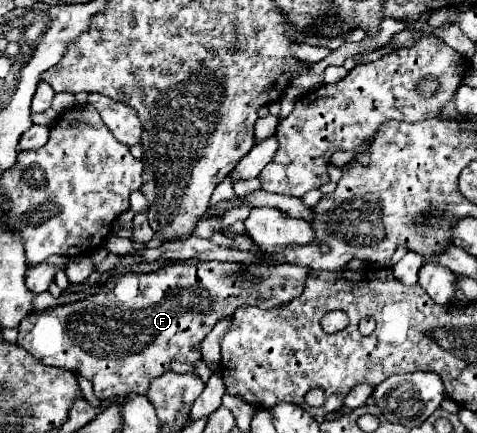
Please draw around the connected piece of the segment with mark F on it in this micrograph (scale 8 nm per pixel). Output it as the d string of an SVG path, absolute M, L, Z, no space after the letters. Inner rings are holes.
M201 261L197 265L187 265L187 263L173 263L167 265L159 271L153 273L127 273L127 275L119 275L115 279L107 279L105 283L101 283L97 287L97 291L85 299L67 303L67 305L57 305L45 311L33 311L27 317L23 317L21 325L19 325L19 341L17 345L21 345L23 349L27 349L29 353L33 353L33 357L37 357L41 363L45 365L53 365L53 367L61 367L61 369L69 369L75 371L79 375L83 375L85 379L89 379L93 383L93 391L99 399L109 399L109 397L125 397L129 393L137 393L137 395L145 395L151 381L161 377L163 373L171 371L171 363L173 361L185 361L185 363L197 363L201 359L201 341L209 335L209 331L215 327L215 323L225 317L231 315L237 307L241 305L255 305L261 309L271 309L273 305L281 305L285 301L293 301L293 297L299 297L305 289L305 277L307 277L309 269L299 267L299 265L289 265L289 263L277 263L277 265L245 265L245 273L243 273L243 263L219 263L219 261ZM245 275L253 277L253 279L245 279Z

